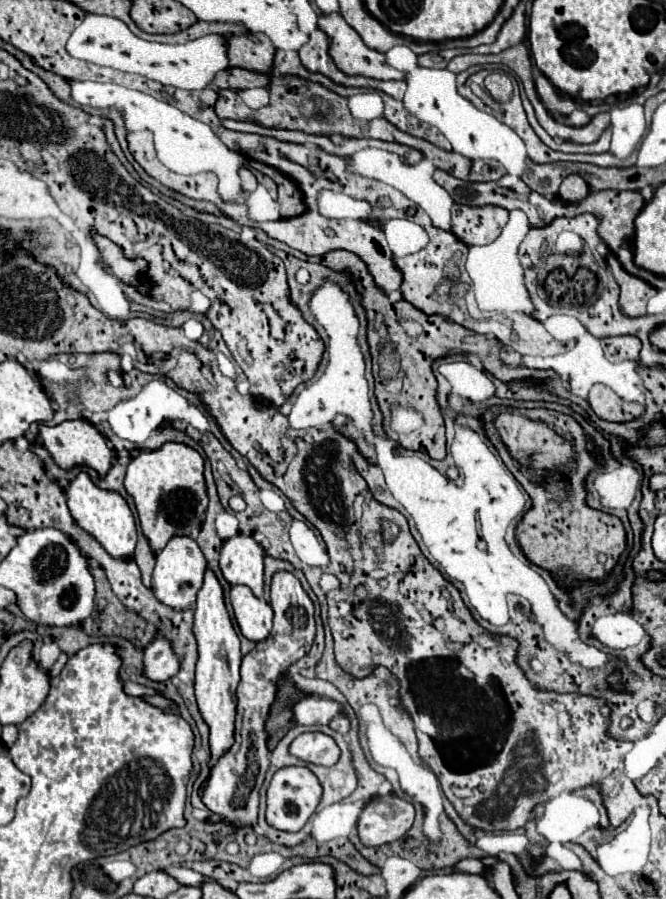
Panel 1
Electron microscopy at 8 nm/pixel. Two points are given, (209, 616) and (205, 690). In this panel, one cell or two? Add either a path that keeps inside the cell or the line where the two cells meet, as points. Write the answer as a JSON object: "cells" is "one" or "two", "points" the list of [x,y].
{"cells":"one","points":[[207,649]]}

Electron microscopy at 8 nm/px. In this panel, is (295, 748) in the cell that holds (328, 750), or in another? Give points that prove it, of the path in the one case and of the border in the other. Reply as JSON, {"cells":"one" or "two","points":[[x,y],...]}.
{"cells":"one","points":[[315,748]]}

